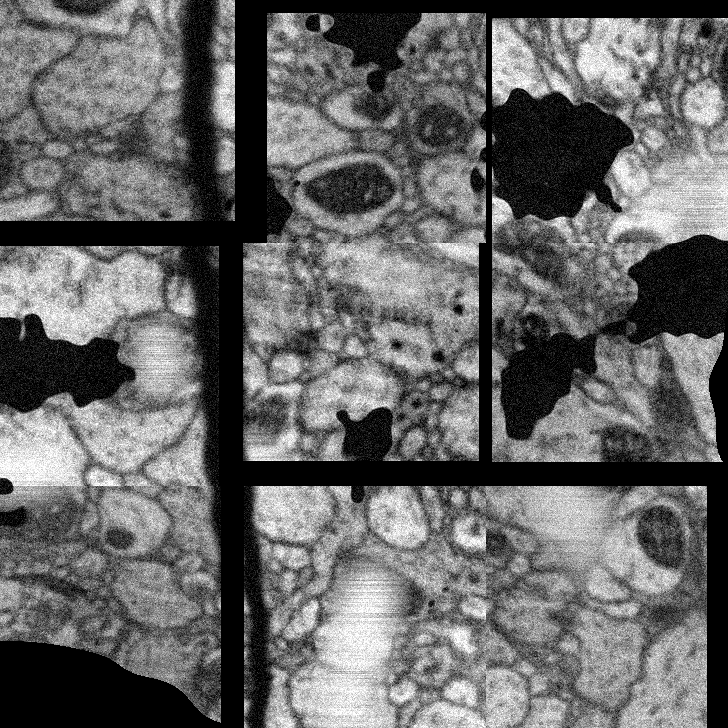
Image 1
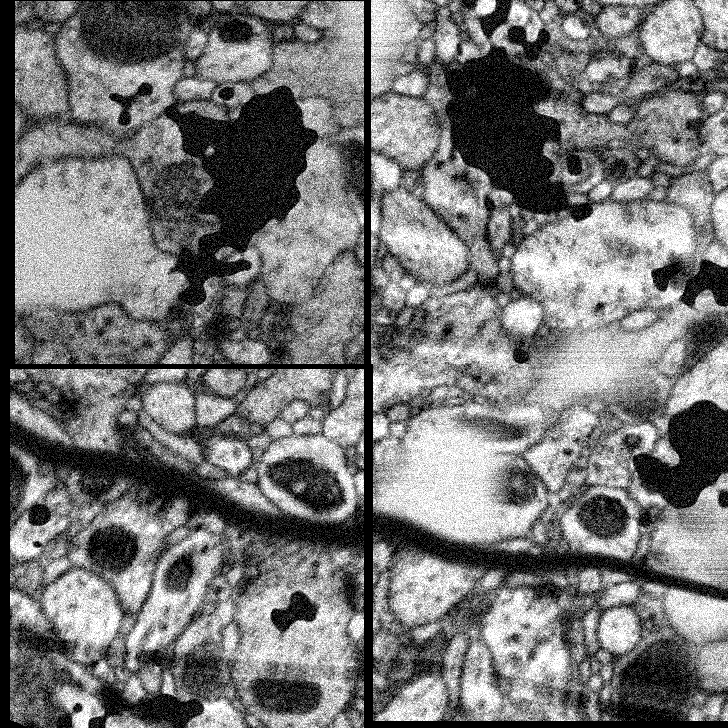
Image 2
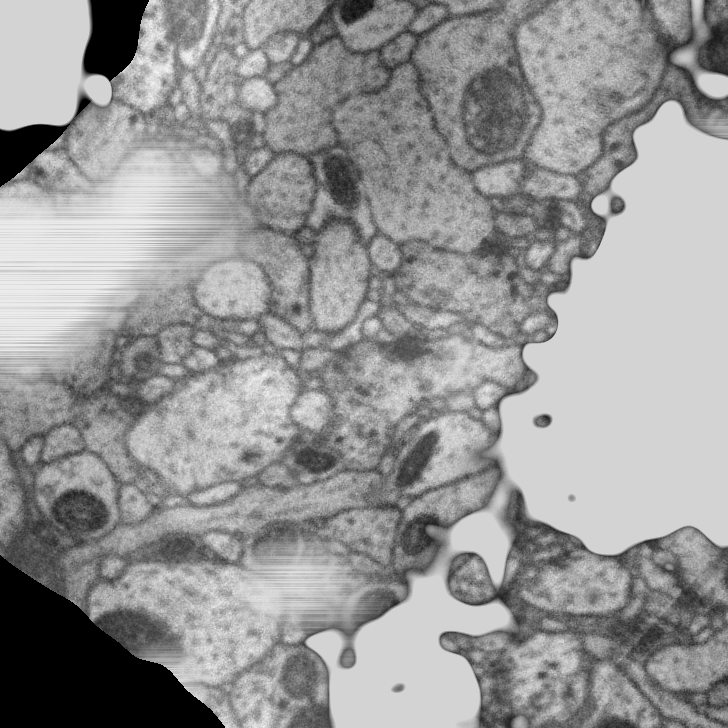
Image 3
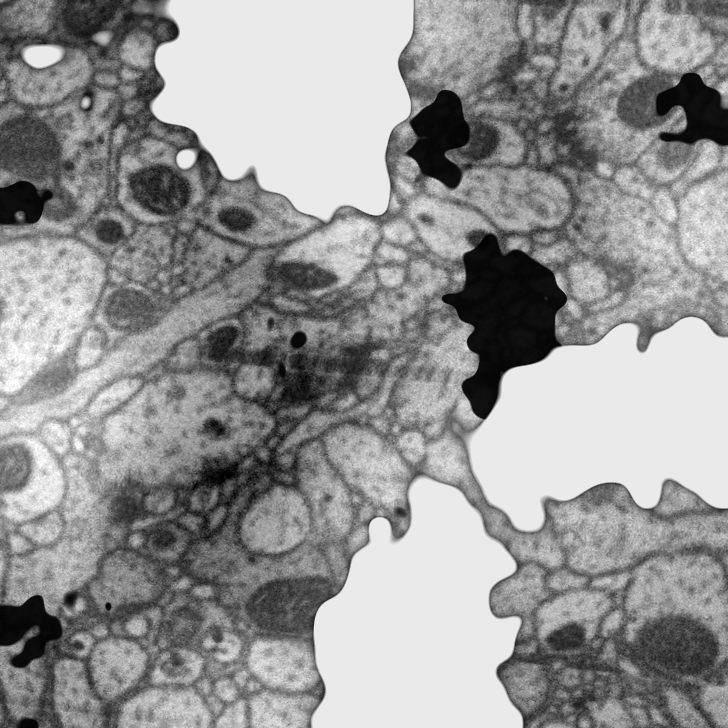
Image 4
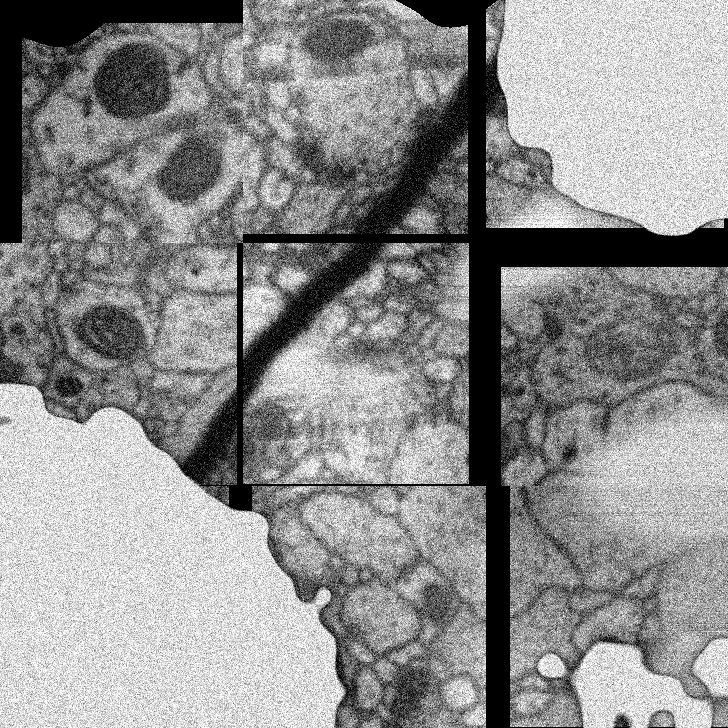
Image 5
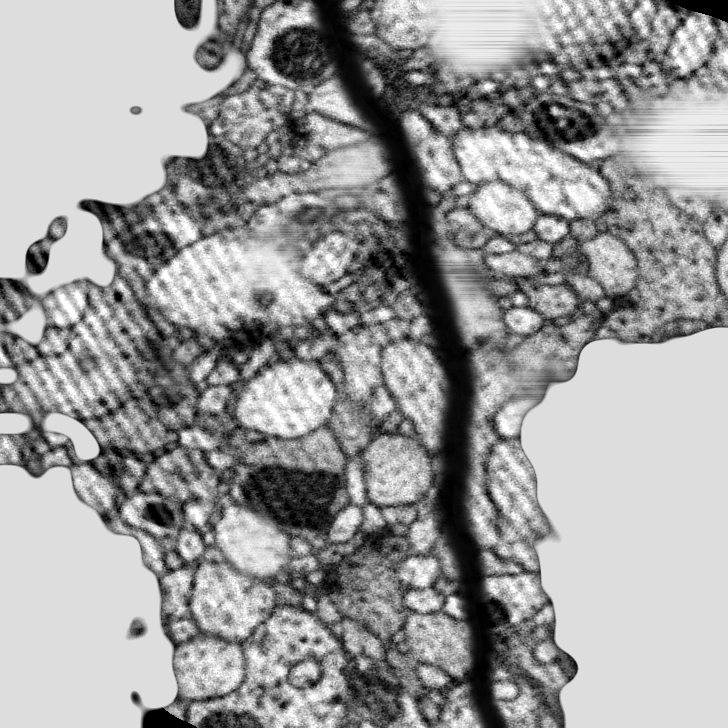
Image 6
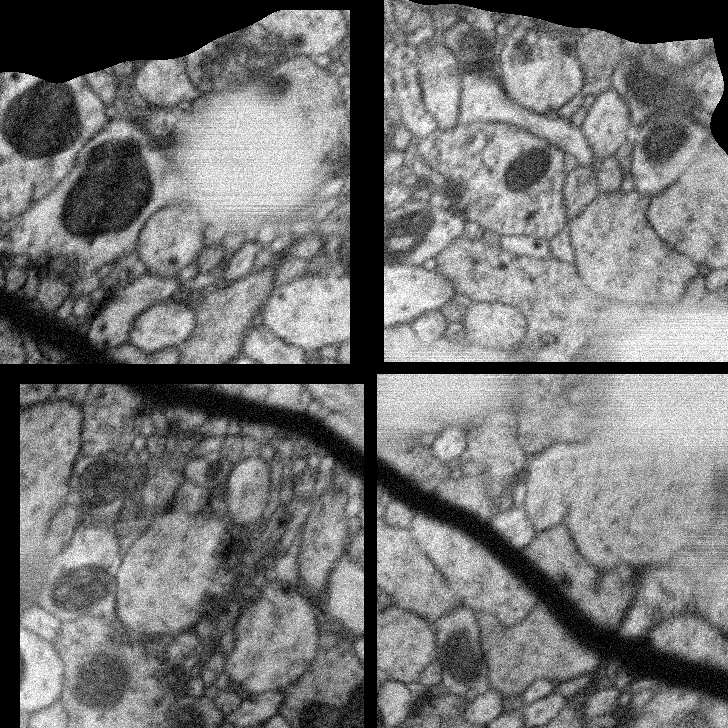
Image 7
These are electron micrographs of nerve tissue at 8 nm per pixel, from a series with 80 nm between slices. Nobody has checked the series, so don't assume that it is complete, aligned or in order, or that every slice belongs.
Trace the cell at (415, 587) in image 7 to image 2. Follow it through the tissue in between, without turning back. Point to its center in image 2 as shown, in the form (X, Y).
(425, 248)

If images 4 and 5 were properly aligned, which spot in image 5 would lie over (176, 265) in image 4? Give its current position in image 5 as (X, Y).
(143, 407)

